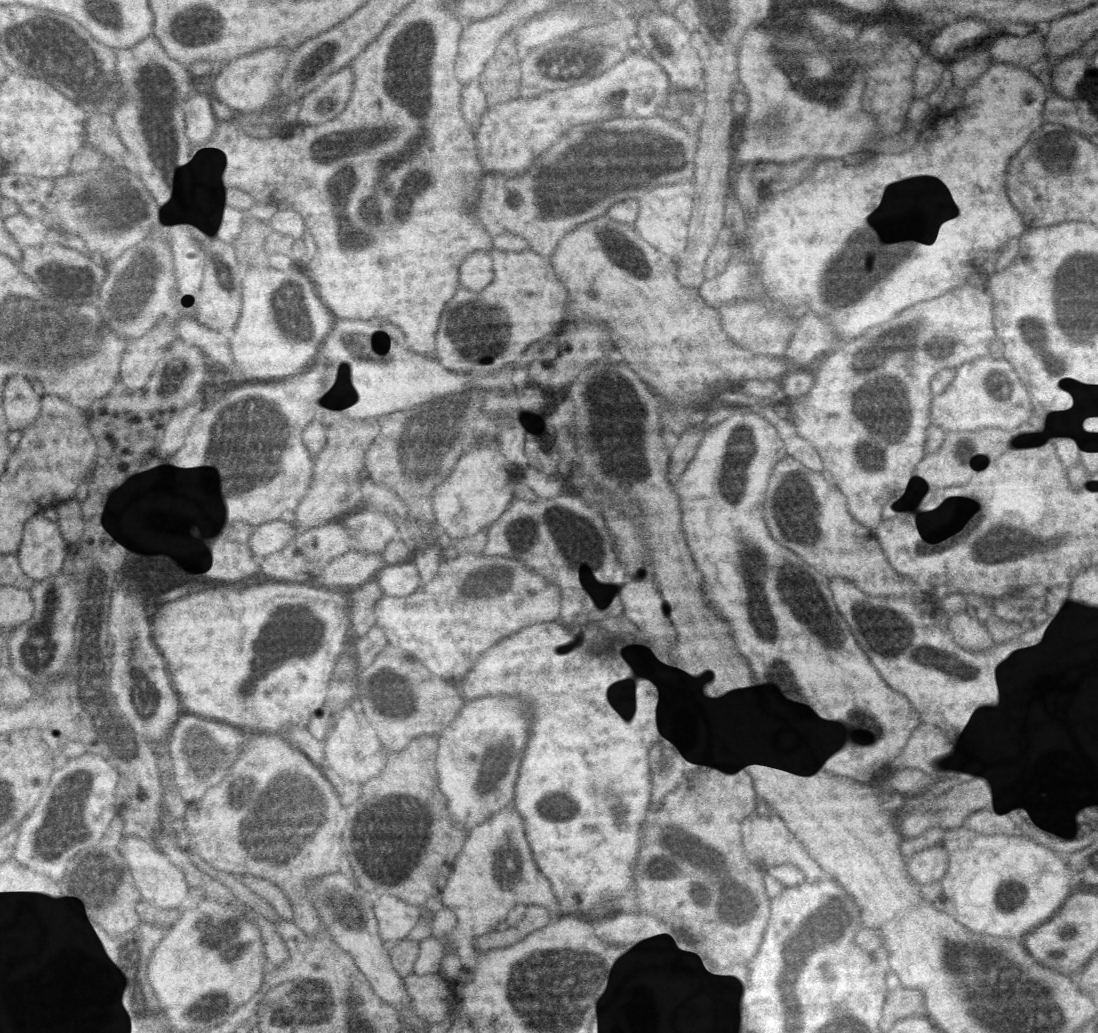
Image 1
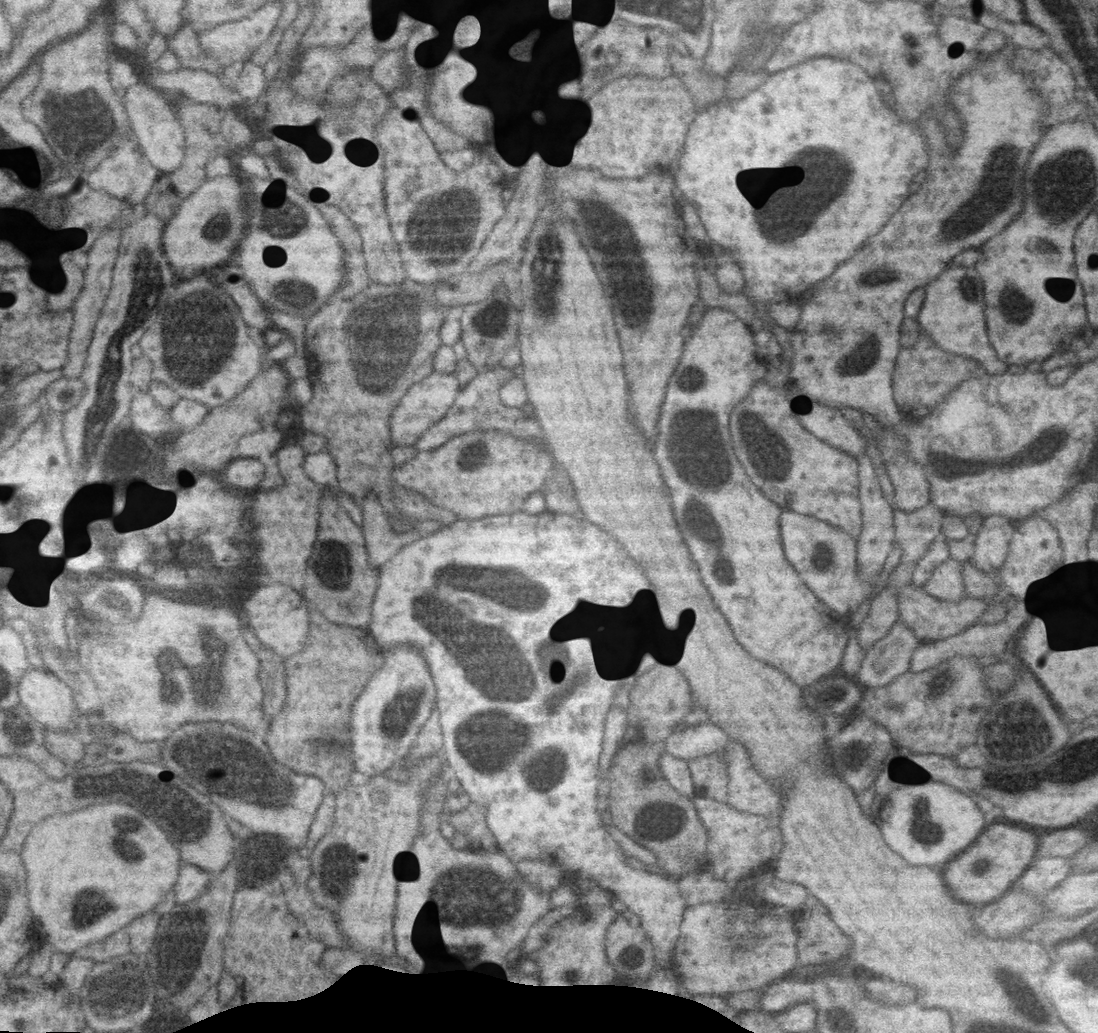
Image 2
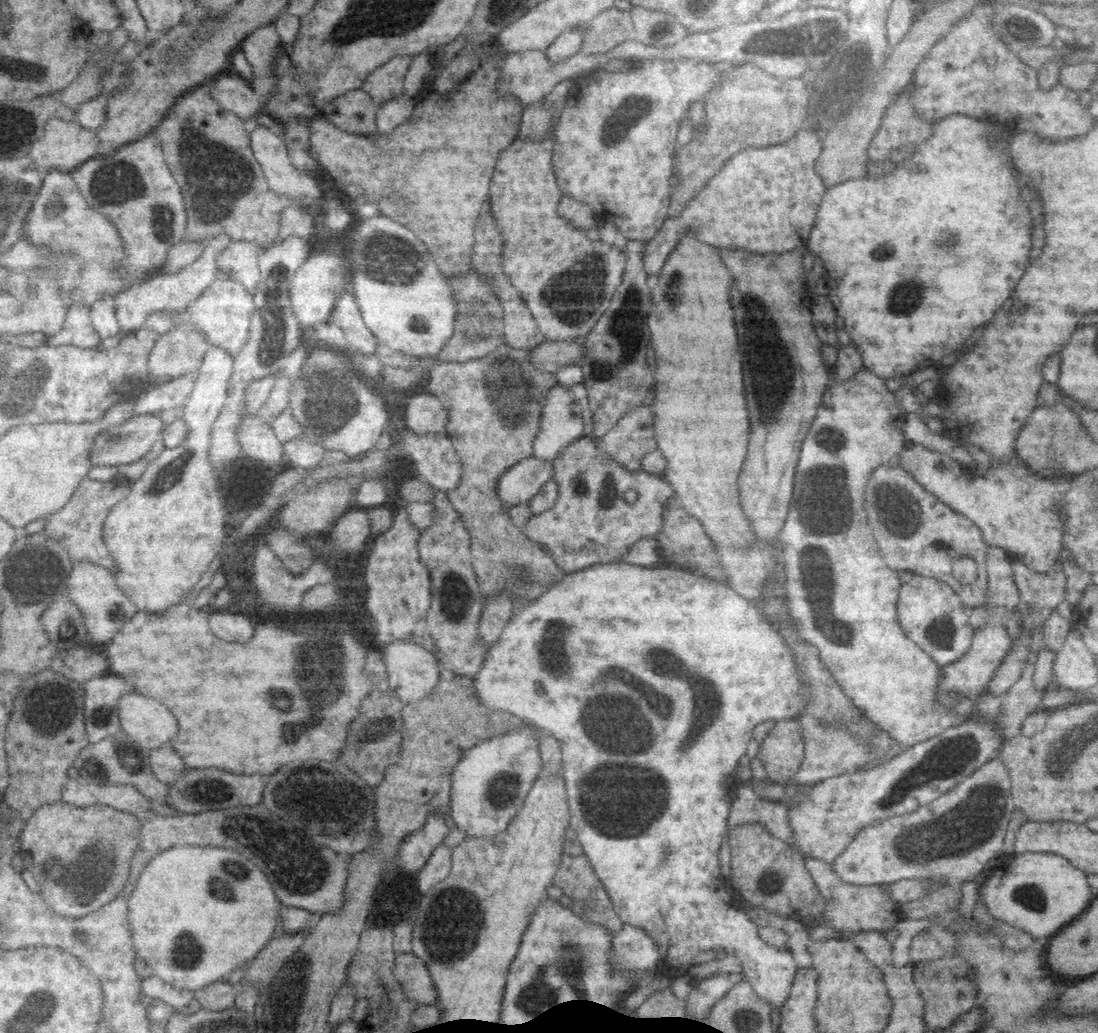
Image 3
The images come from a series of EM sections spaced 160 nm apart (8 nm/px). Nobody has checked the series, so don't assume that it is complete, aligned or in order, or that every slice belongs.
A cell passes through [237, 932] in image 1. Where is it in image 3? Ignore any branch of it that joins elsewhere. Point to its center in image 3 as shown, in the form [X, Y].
[197, 914]

